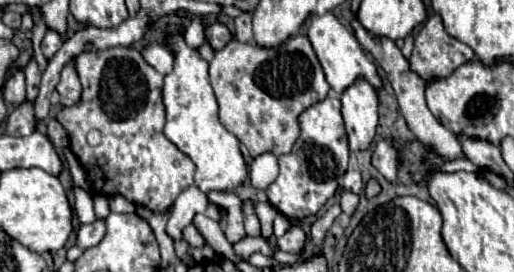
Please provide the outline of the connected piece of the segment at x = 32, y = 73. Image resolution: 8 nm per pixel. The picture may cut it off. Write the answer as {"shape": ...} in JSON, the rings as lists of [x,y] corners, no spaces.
{"shape":[[[31,60],[23,72],[25,72],[25,82],[27,82],[27,98],[35,100],[39,94],[39,82],[41,82],[41,72],[37,68],[37,62]]]}

